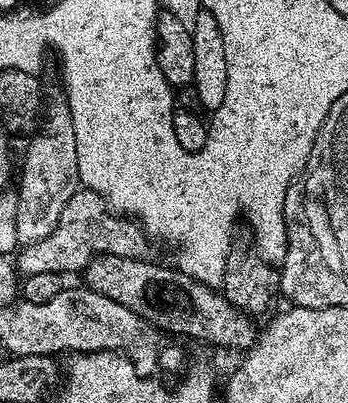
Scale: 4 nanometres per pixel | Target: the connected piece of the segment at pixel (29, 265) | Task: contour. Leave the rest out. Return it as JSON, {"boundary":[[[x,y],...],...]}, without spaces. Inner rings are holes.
{"boundary":[[[89,186],[79,187],[72,198],[68,198],[68,206],[60,213],[60,222],[56,222],[56,230],[48,234],[46,238],[40,238],[40,242],[27,244],[17,253],[16,271],[19,277],[25,278],[32,274],[48,274],[49,272],[81,273],[95,256],[119,256],[120,258],[141,257],[148,245],[148,237],[142,230],[141,224],[133,218],[127,218],[121,214],[115,214],[108,207],[100,194],[96,194]]]}

